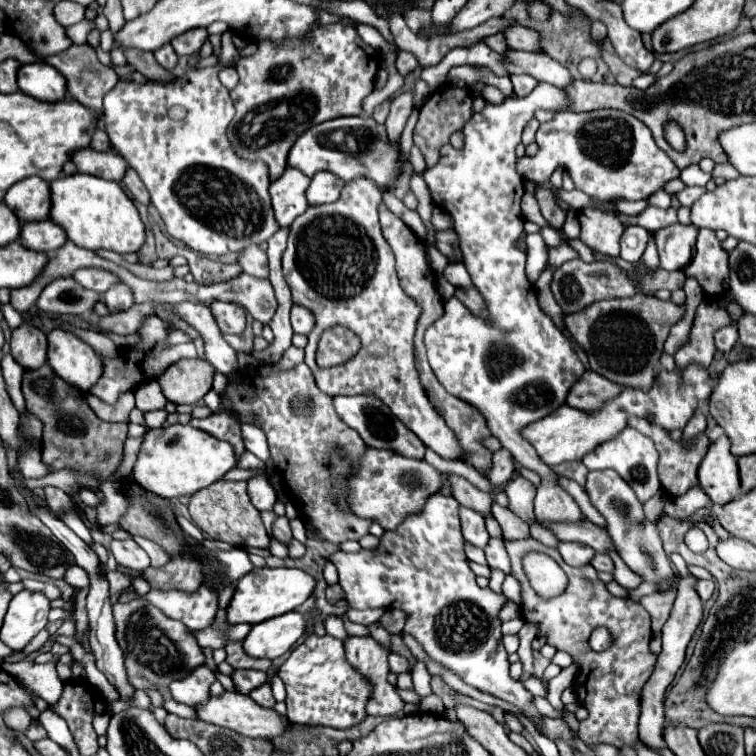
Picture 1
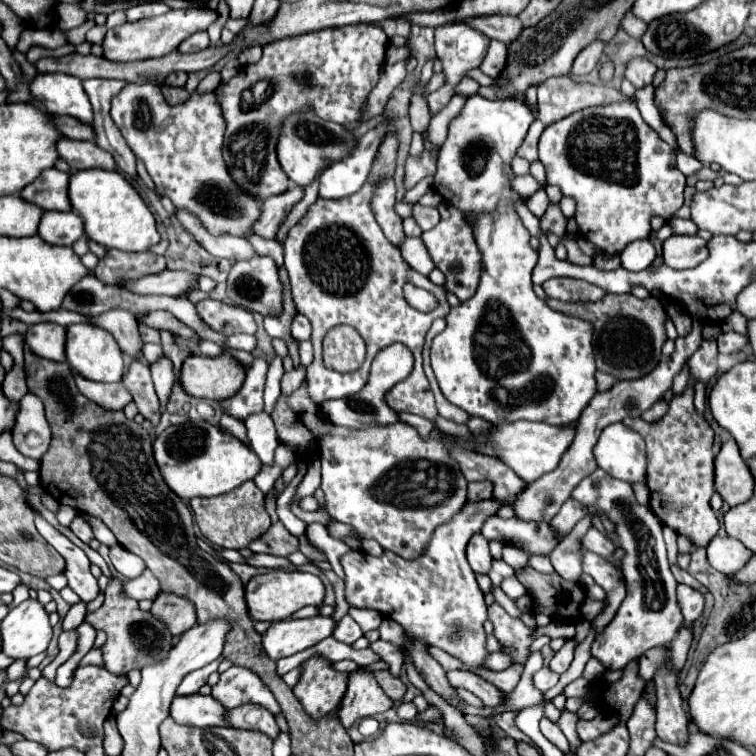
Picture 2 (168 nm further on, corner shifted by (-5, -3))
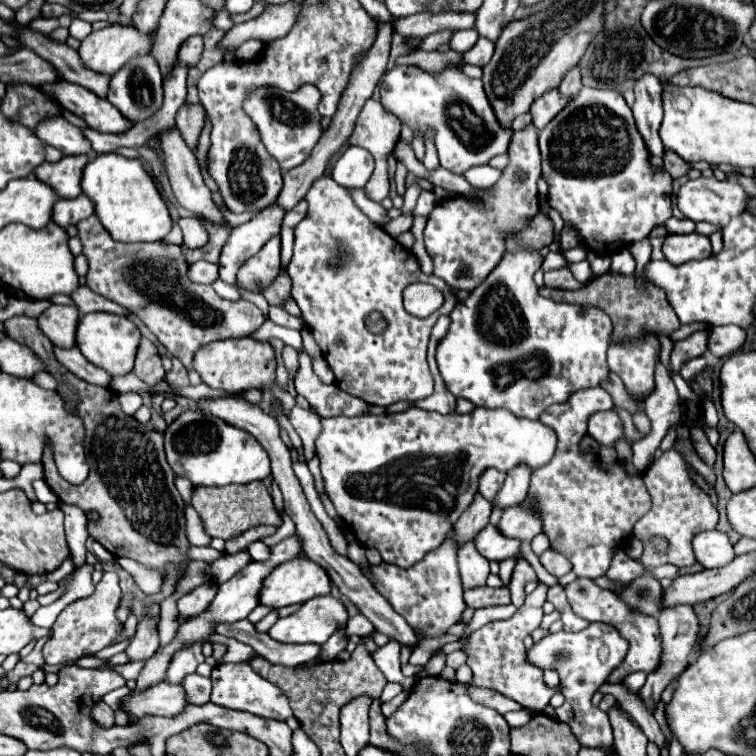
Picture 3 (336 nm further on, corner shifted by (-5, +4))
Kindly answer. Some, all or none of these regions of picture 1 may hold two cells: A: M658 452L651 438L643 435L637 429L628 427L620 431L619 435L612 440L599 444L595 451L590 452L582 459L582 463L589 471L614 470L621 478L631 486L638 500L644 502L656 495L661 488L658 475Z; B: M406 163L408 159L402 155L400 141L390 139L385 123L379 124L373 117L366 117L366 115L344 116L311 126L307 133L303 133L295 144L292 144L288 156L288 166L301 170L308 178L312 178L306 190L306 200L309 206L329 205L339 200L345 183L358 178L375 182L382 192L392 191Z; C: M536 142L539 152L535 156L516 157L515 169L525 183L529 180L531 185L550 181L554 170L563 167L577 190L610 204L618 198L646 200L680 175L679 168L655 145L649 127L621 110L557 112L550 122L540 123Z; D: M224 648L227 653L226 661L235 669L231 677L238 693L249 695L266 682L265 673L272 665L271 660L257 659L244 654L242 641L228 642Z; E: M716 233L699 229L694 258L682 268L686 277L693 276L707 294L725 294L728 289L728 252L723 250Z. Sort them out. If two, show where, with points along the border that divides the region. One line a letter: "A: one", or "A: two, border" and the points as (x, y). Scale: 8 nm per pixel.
A: one
B: two, border (312, 178), (318, 172), (326, 171), (340, 177), (345, 182)
C: one
D: two, border (235, 669), (245, 667), (265, 672)
E: one

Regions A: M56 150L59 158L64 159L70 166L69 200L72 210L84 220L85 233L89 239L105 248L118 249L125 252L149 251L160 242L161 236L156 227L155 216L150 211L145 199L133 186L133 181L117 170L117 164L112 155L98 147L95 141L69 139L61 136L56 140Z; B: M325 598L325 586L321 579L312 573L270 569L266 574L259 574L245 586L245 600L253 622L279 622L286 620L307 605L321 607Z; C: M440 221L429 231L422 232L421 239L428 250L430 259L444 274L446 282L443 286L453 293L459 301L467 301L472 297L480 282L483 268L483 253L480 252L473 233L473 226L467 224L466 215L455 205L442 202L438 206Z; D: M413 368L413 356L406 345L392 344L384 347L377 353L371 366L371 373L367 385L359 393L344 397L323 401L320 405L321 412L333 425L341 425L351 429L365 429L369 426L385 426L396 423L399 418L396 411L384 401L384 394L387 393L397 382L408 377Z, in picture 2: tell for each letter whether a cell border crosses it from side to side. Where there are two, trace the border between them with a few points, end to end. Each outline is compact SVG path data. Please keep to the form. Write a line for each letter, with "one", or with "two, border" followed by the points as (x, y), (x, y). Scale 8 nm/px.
A: two, border (116, 170), (93, 167), (72, 173)
B: one
C: one
D: one

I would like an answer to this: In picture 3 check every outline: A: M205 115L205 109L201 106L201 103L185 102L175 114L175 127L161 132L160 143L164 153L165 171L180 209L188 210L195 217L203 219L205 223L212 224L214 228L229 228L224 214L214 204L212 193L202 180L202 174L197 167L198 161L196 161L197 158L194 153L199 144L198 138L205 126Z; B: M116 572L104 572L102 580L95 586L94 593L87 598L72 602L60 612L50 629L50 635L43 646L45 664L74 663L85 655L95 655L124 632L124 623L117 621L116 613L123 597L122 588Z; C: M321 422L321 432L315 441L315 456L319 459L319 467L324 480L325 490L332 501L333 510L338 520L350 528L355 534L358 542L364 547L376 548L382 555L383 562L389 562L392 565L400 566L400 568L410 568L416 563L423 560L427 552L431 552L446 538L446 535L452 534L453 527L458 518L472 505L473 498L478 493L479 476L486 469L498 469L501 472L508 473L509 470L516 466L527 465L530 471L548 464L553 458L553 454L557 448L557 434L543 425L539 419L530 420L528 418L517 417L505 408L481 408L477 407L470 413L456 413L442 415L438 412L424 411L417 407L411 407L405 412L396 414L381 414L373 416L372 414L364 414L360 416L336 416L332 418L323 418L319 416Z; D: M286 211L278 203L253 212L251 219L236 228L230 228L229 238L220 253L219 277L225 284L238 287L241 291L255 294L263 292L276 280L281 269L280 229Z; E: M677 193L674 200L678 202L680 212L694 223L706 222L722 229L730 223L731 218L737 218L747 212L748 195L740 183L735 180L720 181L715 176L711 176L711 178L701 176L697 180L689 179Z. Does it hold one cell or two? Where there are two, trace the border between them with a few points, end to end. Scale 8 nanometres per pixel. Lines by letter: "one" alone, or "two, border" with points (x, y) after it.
A: two, border (174, 127), (180, 132), (185, 143), (193, 151)
B: one
C: one
D: two, border (278, 235), (274, 235), (238, 268), (236, 272), (236, 284), (238, 286)
E: one

